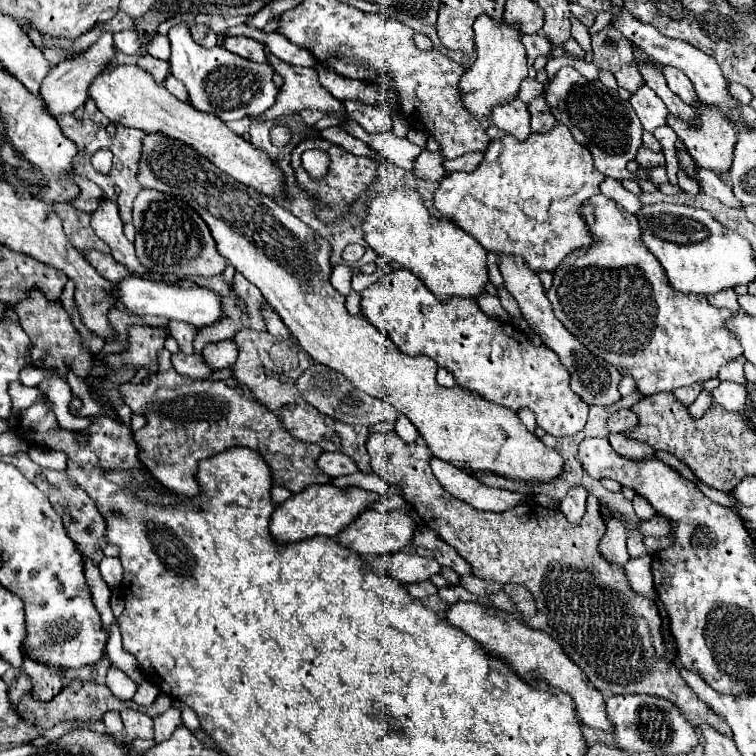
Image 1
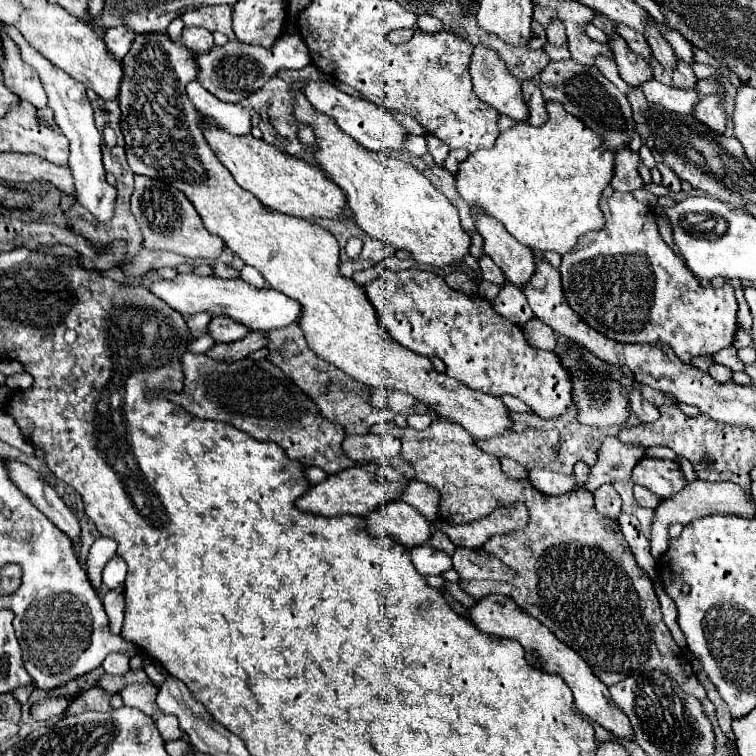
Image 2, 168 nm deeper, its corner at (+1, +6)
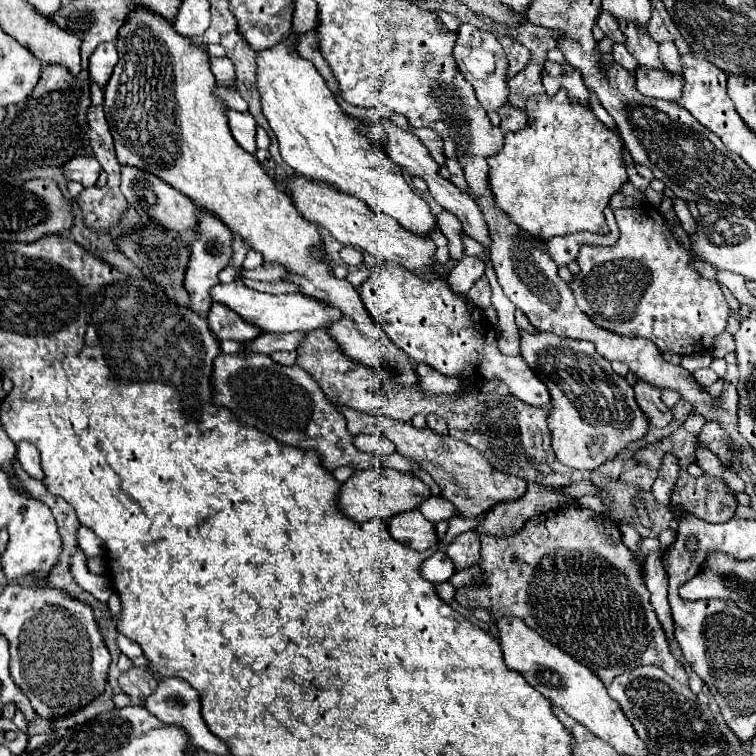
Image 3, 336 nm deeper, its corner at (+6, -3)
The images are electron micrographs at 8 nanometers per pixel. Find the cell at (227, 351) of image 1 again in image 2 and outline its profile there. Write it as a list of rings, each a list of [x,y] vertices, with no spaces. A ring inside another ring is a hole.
[[[213,318],[209,324],[209,336],[215,340],[215,344],[229,344],[229,342],[243,340],[247,332],[249,330],[245,326],[229,318]]]

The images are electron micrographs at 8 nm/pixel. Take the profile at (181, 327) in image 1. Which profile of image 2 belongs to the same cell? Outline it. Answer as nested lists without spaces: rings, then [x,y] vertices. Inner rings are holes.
[[[201,312],[201,314],[193,314],[187,318],[187,328],[191,332],[193,338],[201,338],[203,334],[207,334],[207,326],[209,326],[209,314]]]

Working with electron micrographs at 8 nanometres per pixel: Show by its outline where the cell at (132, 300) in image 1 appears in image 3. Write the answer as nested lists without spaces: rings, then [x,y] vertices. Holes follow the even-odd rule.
[[[242,273],[236,275],[232,283],[220,283],[212,287],[212,301],[224,303],[230,309],[234,309],[244,321],[264,329],[266,333],[290,333],[290,331],[312,331],[312,329],[324,329],[332,325],[332,321],[338,321],[344,317],[336,307],[322,303],[314,297],[300,295],[300,293],[288,293],[288,295],[270,295],[270,293],[258,293],[242,283]]]

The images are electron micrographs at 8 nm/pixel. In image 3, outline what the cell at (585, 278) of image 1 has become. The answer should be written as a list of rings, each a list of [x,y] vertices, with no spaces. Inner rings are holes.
[[[652,205],[646,207],[630,207],[614,211],[620,239],[612,247],[594,247],[582,245],[578,255],[580,275],[574,275],[570,287],[576,297],[576,305],[600,327],[616,331],[620,335],[630,337],[646,337],[660,351],[676,353],[676,355],[692,355],[706,353],[714,337],[726,329],[728,323],[728,303],[722,295],[722,289],[716,281],[708,281],[700,277],[690,261],[690,253],[678,243],[674,233],[668,229],[666,219]]]

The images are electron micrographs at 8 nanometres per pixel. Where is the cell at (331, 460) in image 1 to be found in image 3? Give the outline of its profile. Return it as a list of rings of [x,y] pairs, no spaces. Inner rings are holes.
[[[358,435],[358,437],[354,437],[354,445],[366,453],[390,455],[396,451],[392,441],[388,441],[386,437],[380,437],[380,435]]]

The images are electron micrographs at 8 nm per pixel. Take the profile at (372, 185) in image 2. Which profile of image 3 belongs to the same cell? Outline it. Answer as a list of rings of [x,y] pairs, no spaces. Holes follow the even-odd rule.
[[[290,33],[276,47],[258,51],[256,55],[256,87],[262,111],[276,133],[284,163],[298,175],[328,183],[340,193],[364,201],[370,209],[394,217],[404,229],[428,237],[438,227],[436,217],[426,201],[404,181],[402,169],[384,151],[386,137],[380,123],[374,123],[374,133],[368,133],[362,121],[344,113],[314,63],[300,57],[296,45],[298,35]]]

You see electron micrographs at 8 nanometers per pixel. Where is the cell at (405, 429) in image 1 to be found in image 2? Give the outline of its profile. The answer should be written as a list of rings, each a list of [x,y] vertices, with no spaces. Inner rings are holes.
[[[415,414],[415,416],[407,416],[407,424],[409,424],[411,428],[417,428],[417,430],[429,428],[431,422],[433,422],[433,416],[431,416],[431,414]]]

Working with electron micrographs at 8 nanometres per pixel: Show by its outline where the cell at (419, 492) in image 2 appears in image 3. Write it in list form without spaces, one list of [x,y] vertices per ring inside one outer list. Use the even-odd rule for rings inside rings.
[[[430,497],[428,501],[424,501],[420,507],[420,513],[426,515],[432,523],[444,521],[444,519],[452,519],[456,515],[456,507],[452,507],[448,501],[444,501],[442,497]]]

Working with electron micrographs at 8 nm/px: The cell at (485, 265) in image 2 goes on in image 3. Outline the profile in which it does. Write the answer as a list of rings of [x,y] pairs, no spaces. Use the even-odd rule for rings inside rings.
[[[462,257],[456,267],[450,271],[448,277],[448,285],[454,293],[464,295],[470,291],[470,287],[476,283],[476,279],[480,279],[484,275],[484,263],[478,257]]]

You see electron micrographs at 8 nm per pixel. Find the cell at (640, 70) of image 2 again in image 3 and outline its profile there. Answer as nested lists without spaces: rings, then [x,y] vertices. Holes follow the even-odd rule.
[[[640,67],[636,73],[636,89],[646,97],[676,101],[680,99],[684,77],[678,73],[668,73],[660,69],[644,69]]]

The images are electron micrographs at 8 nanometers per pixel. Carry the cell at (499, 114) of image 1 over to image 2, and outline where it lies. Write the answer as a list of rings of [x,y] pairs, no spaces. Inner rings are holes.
[[[475,46],[469,74],[477,96],[499,114],[517,122],[525,122],[529,118],[529,108],[521,96],[521,82],[505,68],[505,62],[493,50]]]

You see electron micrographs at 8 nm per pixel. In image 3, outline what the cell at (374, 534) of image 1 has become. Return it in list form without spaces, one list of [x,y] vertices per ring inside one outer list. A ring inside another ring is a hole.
[[[418,509],[392,517],[390,535],[414,551],[426,551],[438,543],[434,523],[430,523]]]

